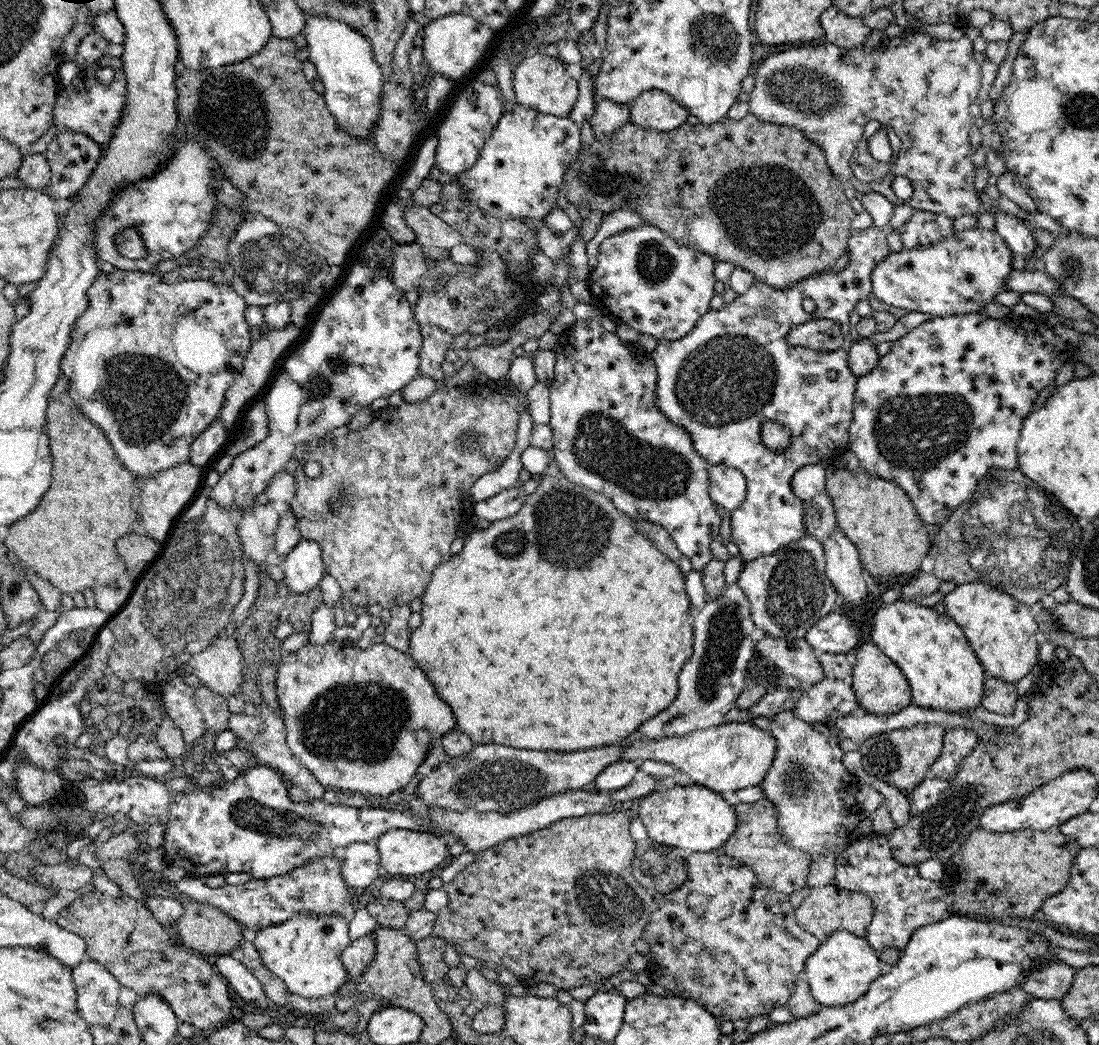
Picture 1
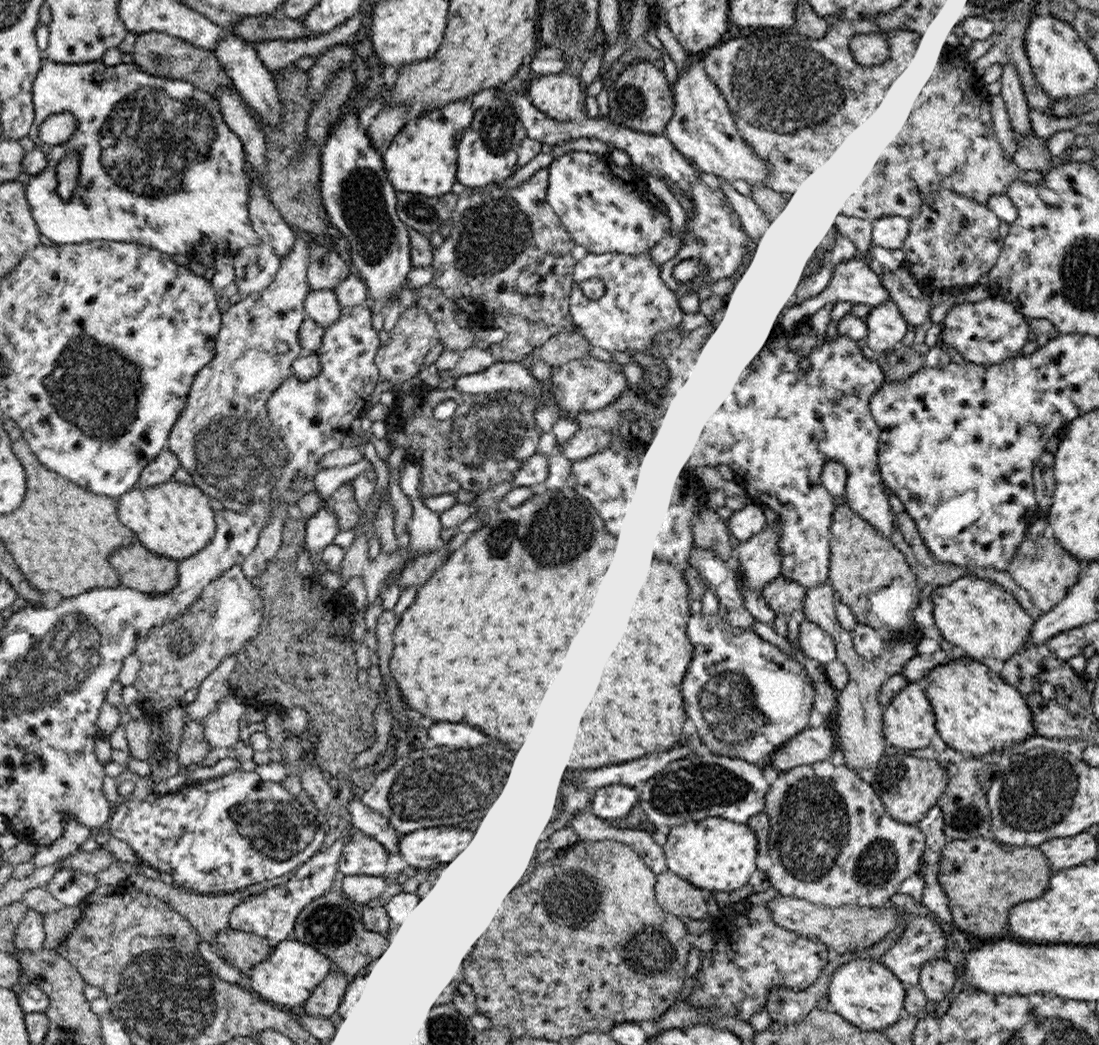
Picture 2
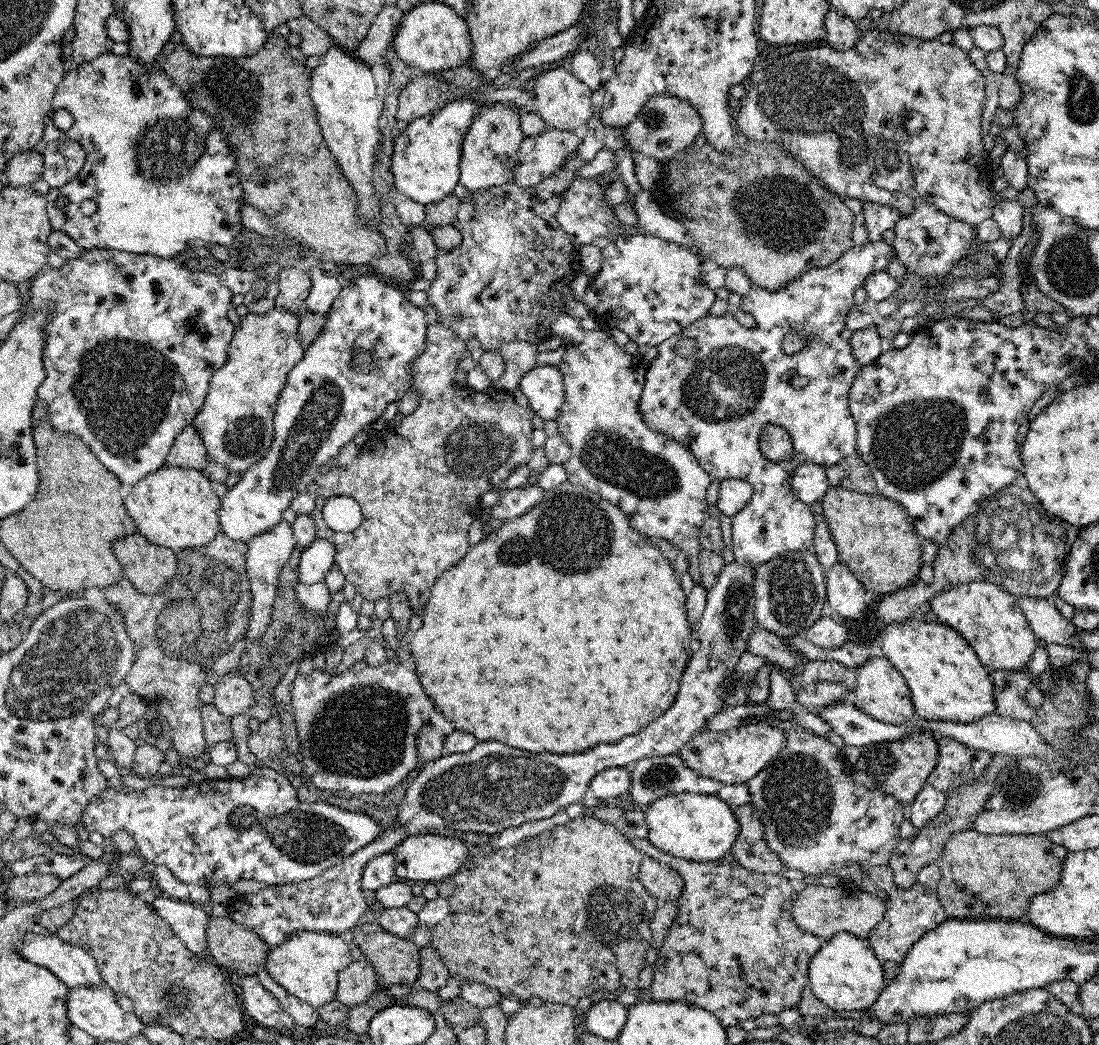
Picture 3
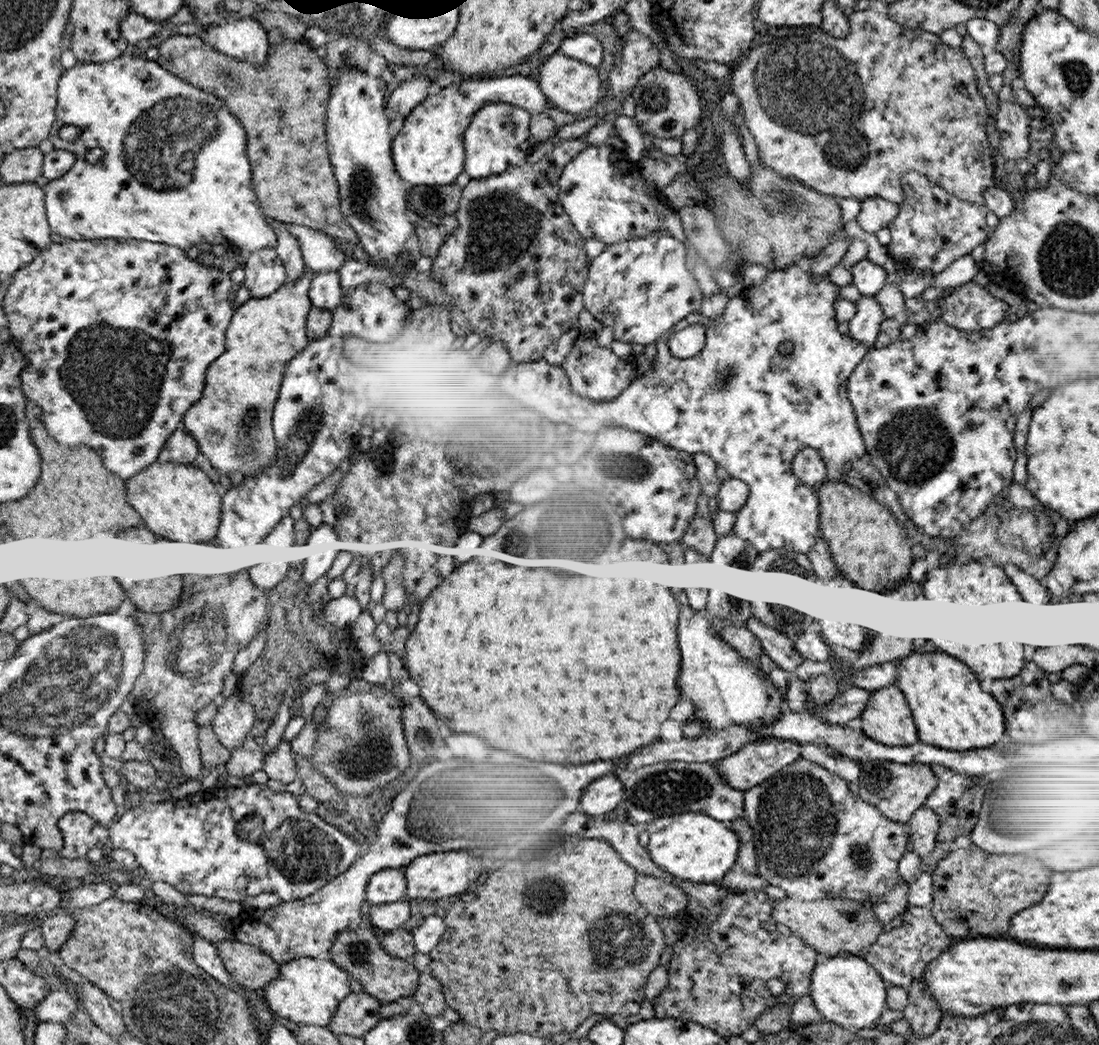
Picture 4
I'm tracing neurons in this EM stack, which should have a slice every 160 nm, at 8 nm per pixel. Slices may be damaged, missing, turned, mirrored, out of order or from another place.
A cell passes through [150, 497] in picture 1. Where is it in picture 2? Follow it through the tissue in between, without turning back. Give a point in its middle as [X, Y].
[175, 520]

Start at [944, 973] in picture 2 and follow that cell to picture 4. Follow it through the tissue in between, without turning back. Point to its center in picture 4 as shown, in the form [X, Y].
[922, 1014]

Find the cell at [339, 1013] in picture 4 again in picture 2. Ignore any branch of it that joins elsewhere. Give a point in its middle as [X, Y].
[326, 1001]

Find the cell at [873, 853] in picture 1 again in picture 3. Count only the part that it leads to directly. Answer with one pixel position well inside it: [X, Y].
[911, 914]

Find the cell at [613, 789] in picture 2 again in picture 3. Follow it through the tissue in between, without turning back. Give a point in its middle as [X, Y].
[611, 783]

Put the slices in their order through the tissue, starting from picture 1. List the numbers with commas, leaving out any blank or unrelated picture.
1, 3, 4, 2

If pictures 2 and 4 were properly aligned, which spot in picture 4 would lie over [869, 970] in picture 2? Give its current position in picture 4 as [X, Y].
[852, 973]

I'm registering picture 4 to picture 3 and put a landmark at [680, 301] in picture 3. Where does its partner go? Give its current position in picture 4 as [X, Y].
[681, 290]

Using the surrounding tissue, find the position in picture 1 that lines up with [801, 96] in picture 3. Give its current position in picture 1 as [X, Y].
[795, 92]

